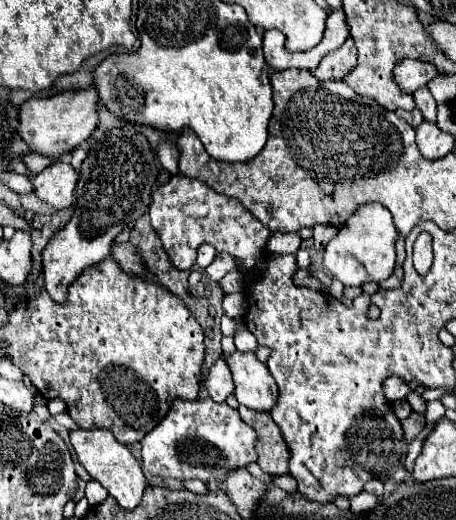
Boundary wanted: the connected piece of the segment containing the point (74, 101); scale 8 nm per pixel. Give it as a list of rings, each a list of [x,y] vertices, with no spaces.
[[[79,88],[53,94],[49,98],[29,98],[19,110],[19,134],[31,146],[33,152],[59,158],[61,154],[73,150],[85,142],[97,126],[99,120],[99,96],[97,88]]]

